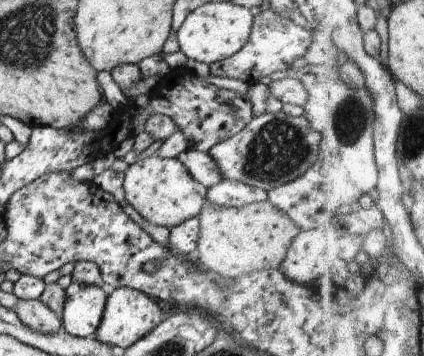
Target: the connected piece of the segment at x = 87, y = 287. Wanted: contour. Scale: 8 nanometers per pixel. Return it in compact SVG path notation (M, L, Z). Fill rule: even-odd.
M72 281L66 290L67 299L61 318L63 330L75 337L94 336L104 314L108 292L105 286Z

